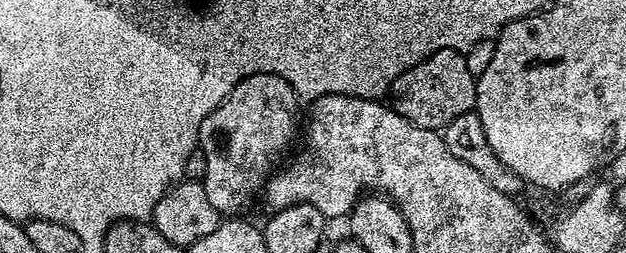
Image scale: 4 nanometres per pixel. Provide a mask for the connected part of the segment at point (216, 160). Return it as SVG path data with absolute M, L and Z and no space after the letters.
M253 73L249 77L245 77L241 82L235 86L233 93L229 93L229 97L225 97L225 101L221 105L217 105L217 109L213 109L213 113L209 113L209 117L205 117L205 121L201 121L201 129L199 130L199 147L205 153L205 175L201 180L206 195L209 197L209 202L212 203L213 209L219 211L220 216L235 217L240 214L239 211L242 207L247 207L251 203L251 198L258 196L263 188L267 185L267 180L271 178L273 172L276 170L277 165L284 162L283 154L287 150L290 152L291 138L295 135L295 114L299 111L301 100L295 94L295 90L289 85L289 81L285 81L281 77L277 77L273 73Z

